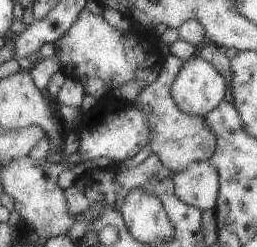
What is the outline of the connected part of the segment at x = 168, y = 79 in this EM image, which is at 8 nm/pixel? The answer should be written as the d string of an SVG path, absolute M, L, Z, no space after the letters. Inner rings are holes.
M169 54L164 61L164 67L161 68L160 75L151 85L144 87L139 95L135 98L135 103L145 111L147 115L151 129L151 149L152 153L155 153L157 157L161 159L161 163L171 169L173 173L181 173L185 171L191 163L195 161L210 160L213 152L216 151L217 135L213 133L213 129L209 129L209 125L205 123L205 116L203 115L189 115L181 110L177 105L175 98L172 96L172 85L176 81L176 77L179 75L184 61L181 61L179 57Z

